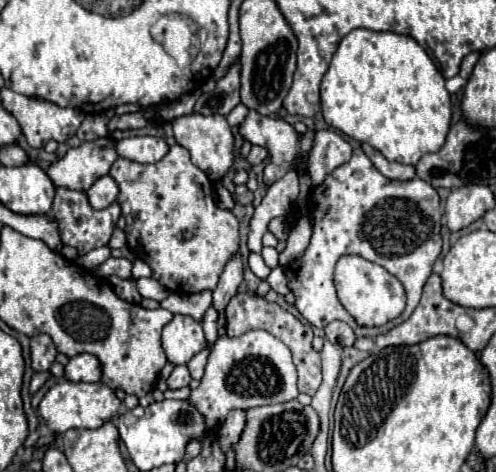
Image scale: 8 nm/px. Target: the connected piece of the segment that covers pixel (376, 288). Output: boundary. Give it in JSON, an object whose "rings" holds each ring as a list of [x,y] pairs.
{"rings":[[[343,255],[335,267],[335,287],[343,307],[355,317],[359,325],[375,327],[399,317],[405,309],[405,291],[399,279],[395,279],[387,269],[371,263],[359,255]]]}

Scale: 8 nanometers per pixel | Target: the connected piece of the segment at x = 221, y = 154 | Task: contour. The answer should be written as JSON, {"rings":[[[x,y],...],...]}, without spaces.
{"rings":[[[191,113],[191,115],[177,117],[177,119],[173,119],[173,133],[175,133],[177,143],[191,153],[191,161],[201,171],[205,171],[211,181],[221,179],[231,169],[231,165],[235,161],[235,137],[223,115],[205,117],[205,115]]]}

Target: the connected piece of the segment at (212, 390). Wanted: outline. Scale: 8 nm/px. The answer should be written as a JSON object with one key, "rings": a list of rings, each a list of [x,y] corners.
{"rings":[[[249,331],[241,337],[219,337],[207,361],[201,385],[191,391],[189,401],[205,415],[207,435],[217,429],[231,409],[251,409],[297,399],[297,369],[291,351],[267,331]]]}

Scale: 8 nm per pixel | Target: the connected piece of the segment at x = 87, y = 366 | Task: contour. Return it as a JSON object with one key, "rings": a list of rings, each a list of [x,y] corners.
{"rings":[[[77,355],[77,357],[71,357],[69,363],[65,365],[65,375],[63,375],[67,381],[99,381],[101,379],[101,365],[99,361],[93,357],[93,355]]]}

